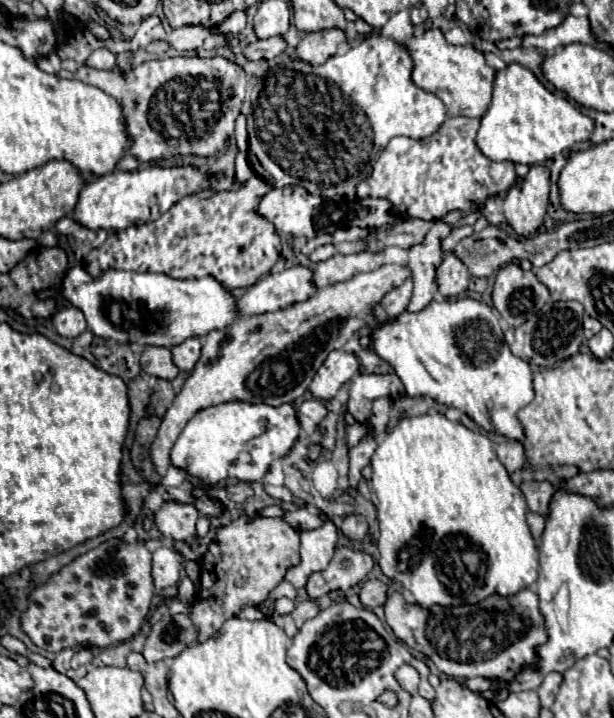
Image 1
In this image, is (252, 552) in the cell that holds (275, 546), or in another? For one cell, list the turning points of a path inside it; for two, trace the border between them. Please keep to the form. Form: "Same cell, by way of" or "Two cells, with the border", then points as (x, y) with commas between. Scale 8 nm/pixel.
Same cell, by way of (267, 558)

